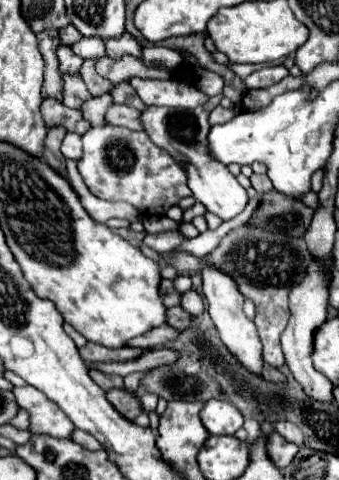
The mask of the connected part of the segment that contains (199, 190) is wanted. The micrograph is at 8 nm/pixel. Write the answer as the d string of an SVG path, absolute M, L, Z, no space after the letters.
M146 106L140 112L140 122L148 138L170 152L176 160L186 160L188 170L188 186L192 190L194 200L200 200L208 212L216 214L222 220L230 220L238 216L246 204L248 196L246 190L238 184L236 176L228 172L228 168L216 162L208 152L208 110L204 106L186 110L186 108L162 108L162 106Z

